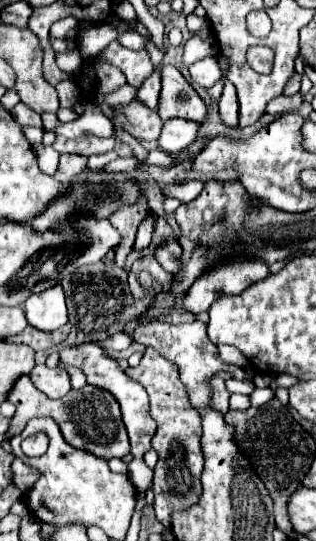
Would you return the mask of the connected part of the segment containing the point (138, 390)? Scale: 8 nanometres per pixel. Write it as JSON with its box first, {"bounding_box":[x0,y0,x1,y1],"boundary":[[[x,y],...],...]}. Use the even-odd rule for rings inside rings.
{"bounding_box":[61,343,155,493],"boundary":[[[81,343],[81,345],[63,345],[61,351],[61,361],[65,365],[71,365],[71,367],[77,367],[81,369],[85,375],[87,375],[87,383],[93,385],[93,387],[99,387],[107,393],[111,393],[119,407],[121,407],[121,415],[123,415],[123,423],[127,427],[127,433],[129,433],[129,441],[131,441],[131,453],[133,453],[133,461],[129,463],[129,477],[131,477],[131,483],[141,491],[145,493],[151,483],[153,483],[153,469],[149,469],[145,463],[143,463],[143,453],[151,447],[151,437],[155,435],[155,421],[151,419],[149,415],[149,397],[147,397],[147,391],[143,389],[143,385],[139,385],[137,381],[129,379],[125,375],[125,371],[119,367],[119,363],[109,357],[103,347],[99,343]]]}

